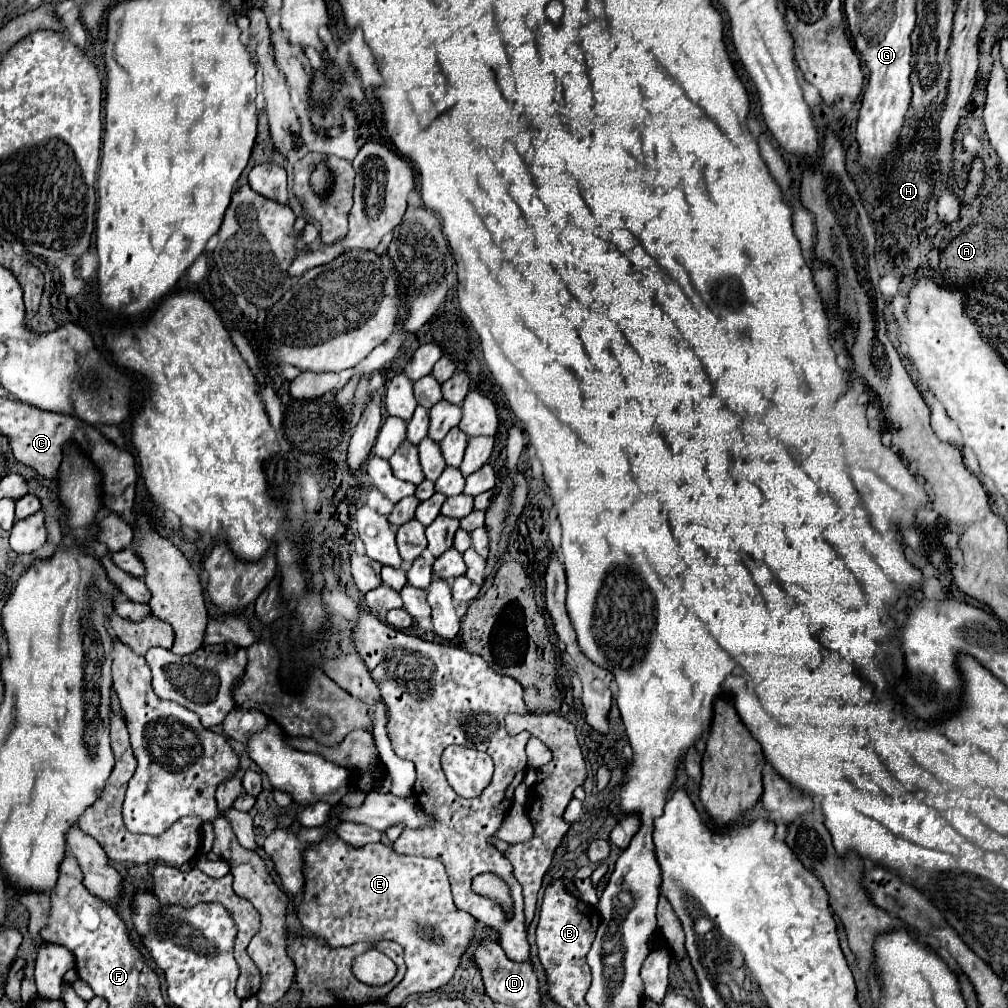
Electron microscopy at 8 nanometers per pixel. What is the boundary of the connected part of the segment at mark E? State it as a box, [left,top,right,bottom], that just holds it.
[298,819,476,1007]

